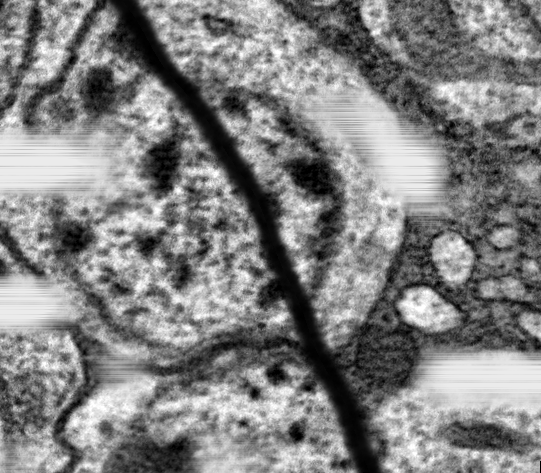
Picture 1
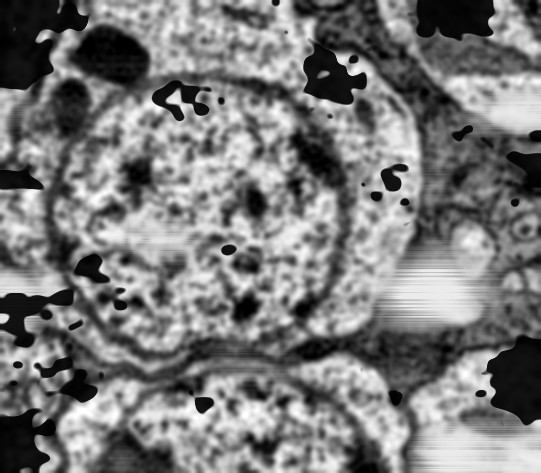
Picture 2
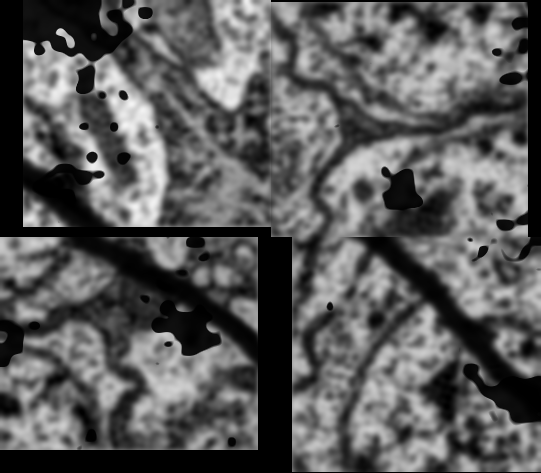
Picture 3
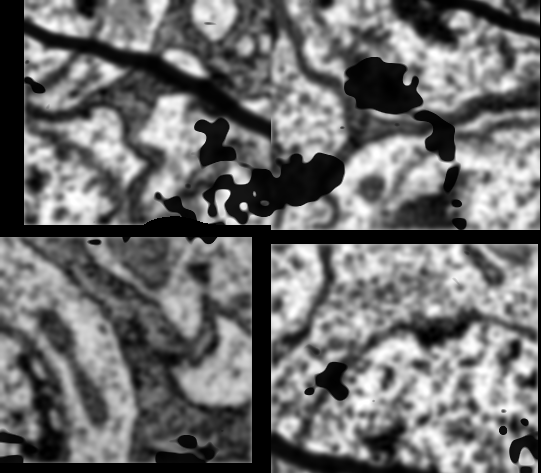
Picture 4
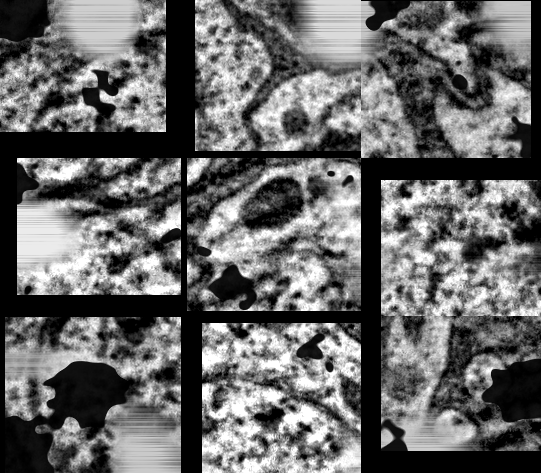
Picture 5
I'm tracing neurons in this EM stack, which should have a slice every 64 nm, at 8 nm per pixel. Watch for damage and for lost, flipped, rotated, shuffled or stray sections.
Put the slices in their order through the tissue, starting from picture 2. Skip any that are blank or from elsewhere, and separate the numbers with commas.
2, 1, 3, 4, 5

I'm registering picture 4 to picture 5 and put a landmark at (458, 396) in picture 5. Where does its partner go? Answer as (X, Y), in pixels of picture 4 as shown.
(182, 33)

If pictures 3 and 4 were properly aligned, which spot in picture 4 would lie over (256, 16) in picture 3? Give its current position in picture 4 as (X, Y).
(217, 254)

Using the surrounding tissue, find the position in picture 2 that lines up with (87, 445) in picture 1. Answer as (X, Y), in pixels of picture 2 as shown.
(75, 451)

